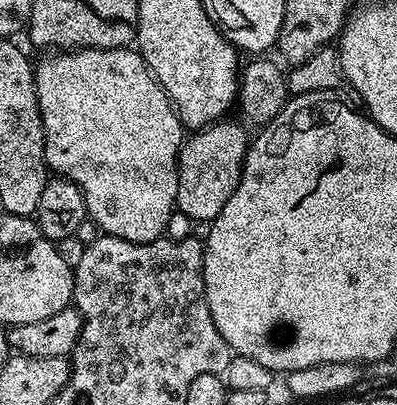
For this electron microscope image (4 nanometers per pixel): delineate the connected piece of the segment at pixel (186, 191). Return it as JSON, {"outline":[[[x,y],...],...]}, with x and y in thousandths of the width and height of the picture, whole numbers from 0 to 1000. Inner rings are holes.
{"outline":[[[579,296],[544,299],[514,319],[481,326],[461,346],[448,378],[443,516],[479,546],[539,546],[544,531],[564,521],[564,501],[584,491],[584,472],[594,472],[610,440],[610,407],[620,400],[625,365],[622,311]]]}

